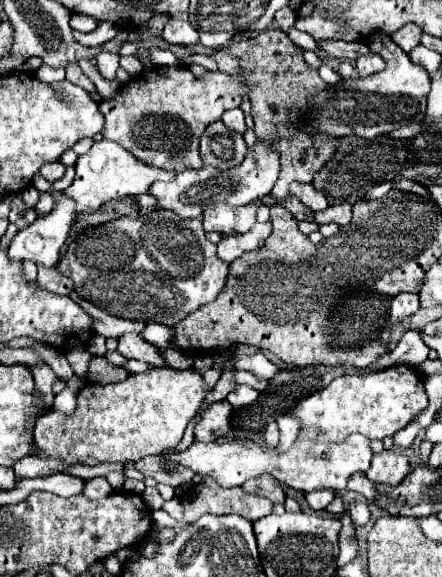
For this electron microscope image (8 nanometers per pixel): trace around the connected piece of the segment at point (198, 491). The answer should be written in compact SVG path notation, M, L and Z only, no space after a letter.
M203 478L197 486L189 488L181 496L185 508L185 520L195 522L203 514L241 514L247 520L259 520L273 512L273 504L267 498L245 494L243 488L221 488L211 478Z

